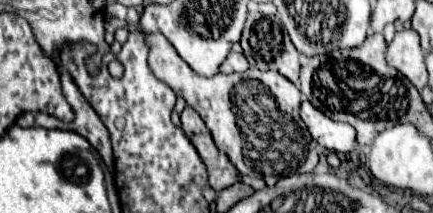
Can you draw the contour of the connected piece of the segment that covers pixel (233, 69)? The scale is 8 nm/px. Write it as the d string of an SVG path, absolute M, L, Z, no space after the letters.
M231 53L227 57L227 61L221 65L221 73L243 73L249 69L249 63L245 59L245 55L241 53Z

